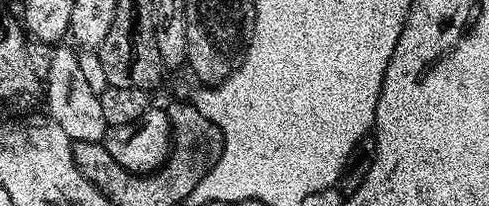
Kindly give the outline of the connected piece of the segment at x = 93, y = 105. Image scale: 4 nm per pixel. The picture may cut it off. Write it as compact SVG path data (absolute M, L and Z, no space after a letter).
M58 44L50 50L48 72L44 75L44 94L46 90L45 113L74 142L102 142L108 129L104 120L104 112L100 112L98 94L90 86L88 79L80 68L80 60L75 51L70 51L66 44Z

